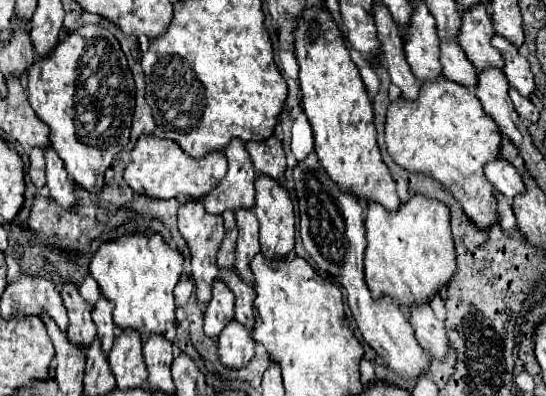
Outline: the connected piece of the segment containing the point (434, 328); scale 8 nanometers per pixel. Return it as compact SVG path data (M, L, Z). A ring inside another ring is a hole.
M413 305L411 309L407 309L407 317L411 327L415 329L415 337L421 347L427 349L433 359L443 361L449 349L443 321L433 315L429 305Z

